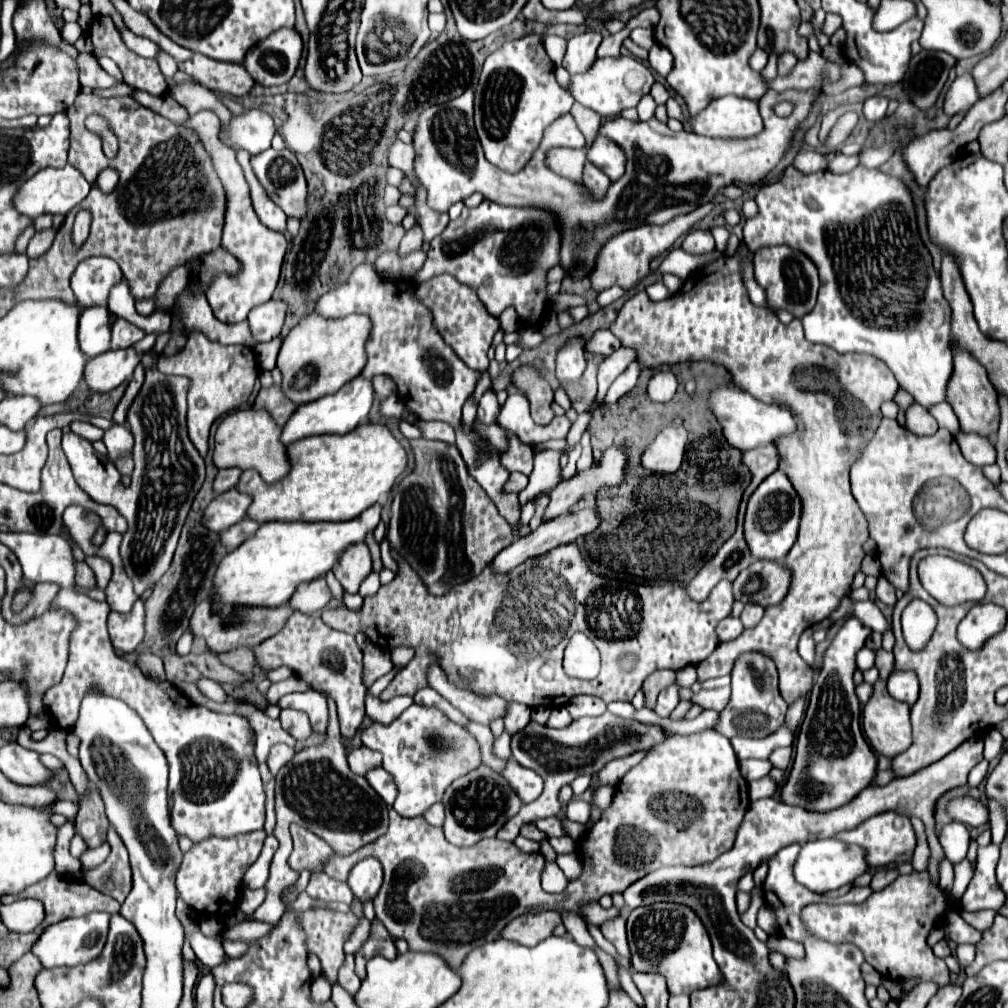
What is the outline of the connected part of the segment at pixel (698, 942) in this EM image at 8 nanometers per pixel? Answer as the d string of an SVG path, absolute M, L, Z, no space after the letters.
M680 904L640 906L628 916L628 942L632 968L636 972L660 972L666 976L670 994L690 994L698 988L716 986L724 980L714 956L706 928L694 912Z

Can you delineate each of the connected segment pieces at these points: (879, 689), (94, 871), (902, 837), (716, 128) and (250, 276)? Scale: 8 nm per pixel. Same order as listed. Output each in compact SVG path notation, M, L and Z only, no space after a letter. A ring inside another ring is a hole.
M884 648L876 650L876 668L880 670L880 678L874 684L874 694L872 698L866 702L864 706L864 718L862 718L862 726L866 732L866 738L870 742L870 746L874 748L874 752L884 754L888 758L894 758L898 754L902 754L906 748L910 748L912 744L912 722L910 722L910 706L904 702L894 700L888 690L886 690L886 678L892 672L894 666L894 654L886 652Z
M108 828L106 842L112 848L110 856L96 868L90 868L90 870L84 868L82 870L84 880L92 888L100 890L102 894L112 896L118 902L124 902L124 898L132 888L132 872L126 856L126 846L122 844L122 840L118 840L118 832L114 832L114 828Z
M894 810L870 816L868 820L864 820L862 824L858 824L856 828L838 832L834 838L842 840L846 844L860 846L866 852L866 862L870 864L870 868L882 868L886 864L894 864L896 860L898 862L910 860L910 856L912 856L912 852L916 848L916 834L914 834L914 830L910 826L908 816L902 816L902 814L894 812Z
M722 96L714 102L710 102L708 108L704 108L698 116L684 116L682 114L682 108L680 104L670 98L666 102L666 108L668 108L668 116L670 118L678 118L682 124L688 124L692 132L696 134L702 134L702 136L710 136L710 138L746 138L746 136L756 136L764 126L762 126L762 118L758 114L758 102L752 102L752 100L746 100L746 98L740 98L740 96Z
M200 110L200 112L188 116L178 126L190 128L198 134L200 142L204 144L204 148L208 150L208 154L212 158L212 164L214 164L214 168L222 180L224 192L226 192L226 216L224 216L224 232L222 232L220 246L240 262L240 270L234 274L218 272L206 288L206 298L212 306L214 316L220 322L236 324L236 322L246 320L248 312L254 306L264 304L272 298L278 278L280 278L280 268L282 268L282 260L284 260L284 252L286 252L288 242L282 232L274 232L258 220L258 216L252 208L252 202L250 202L248 184L244 180L240 164L236 162L234 150L222 146L218 140L218 126L220 126L218 116L212 110Z

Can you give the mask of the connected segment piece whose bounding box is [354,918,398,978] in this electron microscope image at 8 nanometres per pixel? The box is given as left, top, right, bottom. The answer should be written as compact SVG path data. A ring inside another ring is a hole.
M376 918L376 920L372 920L370 936L368 936L366 944L362 944L362 948L354 954L356 956L356 974L360 978L366 976L366 962L378 954L384 958L394 958L398 952L394 948L394 940L390 938L390 934L382 926L382 922Z

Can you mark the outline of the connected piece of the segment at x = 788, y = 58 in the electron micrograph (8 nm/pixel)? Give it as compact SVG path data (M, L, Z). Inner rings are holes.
M784 52L780 56L780 60L778 60L778 72L780 74L788 74L796 66L796 62L798 62L798 58L792 52Z

